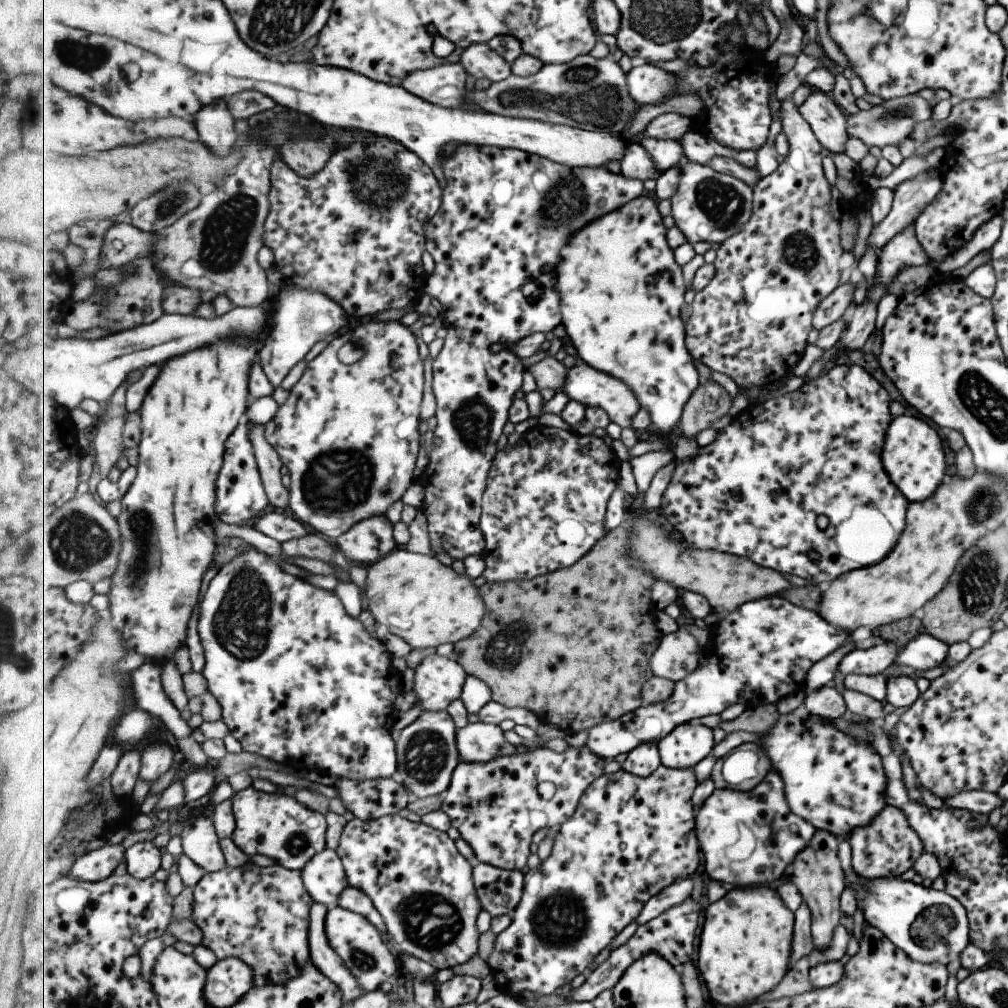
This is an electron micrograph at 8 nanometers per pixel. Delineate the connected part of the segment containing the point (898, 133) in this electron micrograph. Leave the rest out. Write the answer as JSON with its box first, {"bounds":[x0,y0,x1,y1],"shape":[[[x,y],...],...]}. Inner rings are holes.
{"bounds":[848,94,933,146],"shape":[[[910,94],[892,100],[884,100],[884,104],[872,106],[870,110],[860,110],[857,114],[850,115],[848,119],[849,138],[857,138],[865,142],[866,146],[899,146],[904,140],[912,136],[916,124],[932,119],[933,107],[928,100],[919,95]]]}

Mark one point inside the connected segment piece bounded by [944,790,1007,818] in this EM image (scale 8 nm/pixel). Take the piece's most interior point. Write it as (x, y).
(982, 802)

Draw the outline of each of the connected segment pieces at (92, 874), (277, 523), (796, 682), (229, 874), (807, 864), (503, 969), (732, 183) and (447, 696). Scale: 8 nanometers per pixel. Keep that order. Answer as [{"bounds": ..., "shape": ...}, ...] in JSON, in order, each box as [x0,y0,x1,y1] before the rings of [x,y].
[{"bounds":[62,843,127,882],"shape":[[[108,843],[63,866],[62,871],[69,871],[80,880],[98,882],[110,878],[118,870],[118,866],[127,860],[126,851],[126,846],[122,846],[122,843]]]},{"bounds":[255,509,313,543],"shape":[[[270,509],[255,522],[257,530],[275,538],[280,543],[306,538],[313,530],[295,515]]]},{"bounds":[588,597,850,760],"shape":[[[780,597],[755,600],[736,610],[734,614],[724,614],[715,628],[714,643],[719,647],[717,653],[711,653],[711,662],[701,666],[686,680],[677,683],[670,699],[660,704],[644,705],[633,713],[625,714],[620,720],[605,722],[590,729],[588,746],[594,754],[607,760],[618,758],[620,754],[629,754],[645,743],[659,743],[669,737],[680,725],[692,722],[695,718],[704,718],[710,714],[722,714],[734,704],[746,704],[749,707],[758,704],[778,704],[782,698],[802,691],[802,682],[814,662],[830,656],[836,648],[850,643],[850,632],[832,626],[817,611],[808,610]]]},{"bounds":[192,864,315,986],"shape":[[[282,864],[251,868],[228,867],[207,873],[195,886],[196,904],[192,920],[204,930],[202,946],[210,948],[221,961],[225,958],[243,958],[256,971],[256,986],[282,984],[298,978],[312,960],[310,922],[315,898],[306,888],[303,870],[292,870]]]},{"bounds":[785,830,847,952],"shape":[[[817,830],[812,844],[806,846],[794,864],[789,866],[788,877],[785,879],[785,881],[792,880],[801,889],[802,899],[811,911],[811,932],[815,950],[820,950],[820,952],[824,952],[830,946],[842,917],[840,899],[847,883],[845,871],[841,867],[841,859],[837,854],[838,846],[839,842],[833,834]]]},{"bounds":[489,764,700,996],"shape":[[[664,764],[654,772],[652,776],[644,778],[630,771],[622,769],[614,774],[606,774],[601,776],[587,790],[582,797],[581,805],[578,806],[577,813],[572,820],[562,825],[560,832],[555,838],[554,847],[551,855],[543,861],[539,867],[530,869],[527,874],[525,892],[514,914],[514,922],[512,926],[505,930],[502,934],[497,935],[496,946],[489,958],[490,966],[493,970],[495,982],[499,986],[501,993],[507,995],[516,995],[530,991],[539,993],[544,996],[552,996],[552,994],[560,994],[561,988],[572,984],[580,974],[588,974],[590,966],[594,964],[594,960],[604,952],[604,948],[608,948],[612,944],[612,940],[616,936],[620,936],[632,922],[637,922],[638,918],[646,904],[657,894],[662,894],[666,888],[674,883],[693,878],[700,868],[700,840],[696,832],[697,816],[694,810],[694,792],[698,788],[699,780],[697,771],[694,768],[674,769]]]},{"bounds":[671,158,756,245],"shape":[[[684,158],[682,168],[682,184],[671,198],[676,224],[689,238],[693,245],[697,242],[724,244],[736,234],[746,230],[754,216],[756,206],[755,187],[746,184],[735,176],[718,172],[710,164],[702,165]]]},{"bounds":[413,652,469,711],"shape":[[[433,652],[415,669],[413,690],[421,698],[424,711],[448,710],[463,698],[469,674],[465,666],[452,656]]]}]

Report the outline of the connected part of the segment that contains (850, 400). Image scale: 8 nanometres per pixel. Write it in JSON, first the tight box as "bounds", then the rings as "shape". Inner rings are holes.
{"bounds":[662,361,909,587],"shape":[[[841,361],[830,372],[807,381],[794,393],[784,394],[765,403],[752,403],[733,418],[732,423],[720,430],[712,444],[702,447],[700,454],[686,462],[677,461],[671,483],[662,497],[662,510],[673,524],[676,532],[694,547],[701,549],[716,549],[726,553],[754,559],[762,566],[779,570],[784,574],[800,576],[804,580],[824,587],[827,582],[836,581],[837,577],[853,570],[874,566],[882,562],[891,550],[894,550],[900,535],[906,528],[909,500],[898,490],[898,487],[888,478],[882,466],[883,447],[886,441],[886,430],[892,423],[893,415],[889,407],[891,398],[874,376],[868,374],[860,366]],[[818,516],[828,518],[828,528],[820,530],[816,524]],[[810,552],[818,552],[818,560],[810,558]]]}

